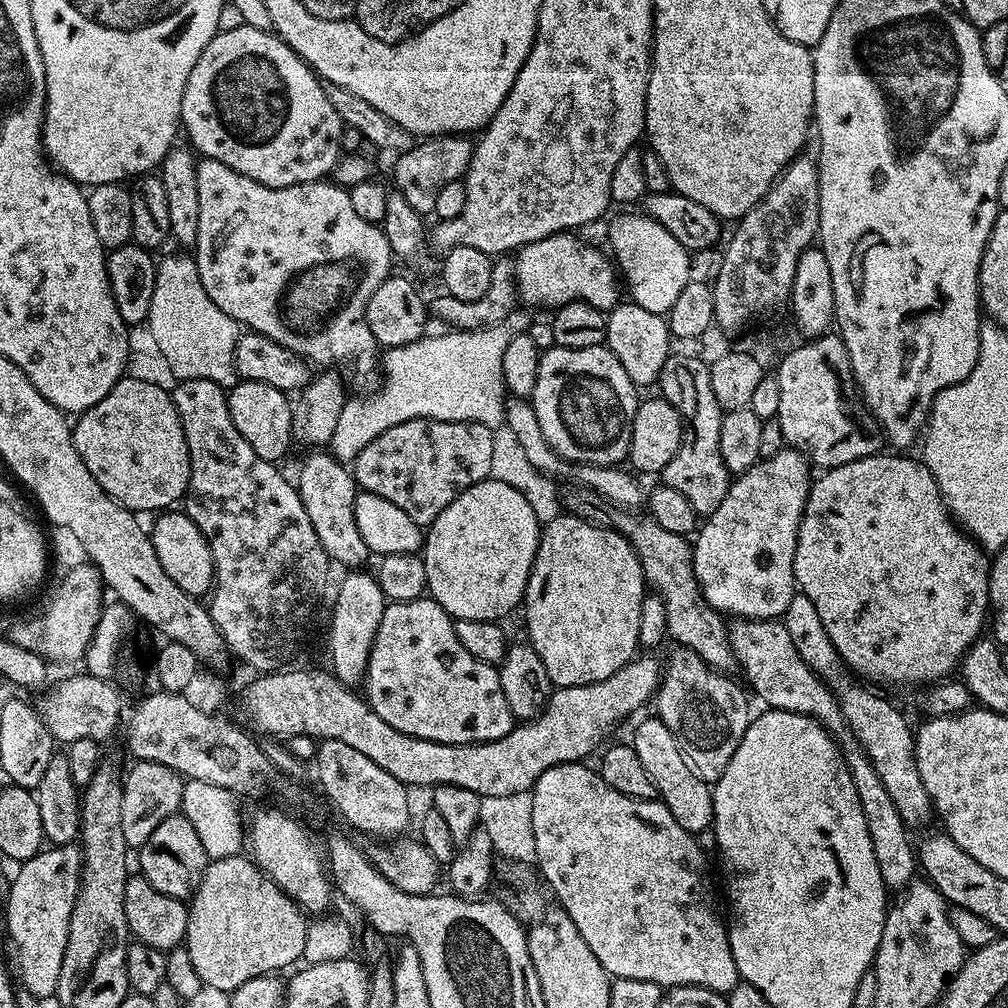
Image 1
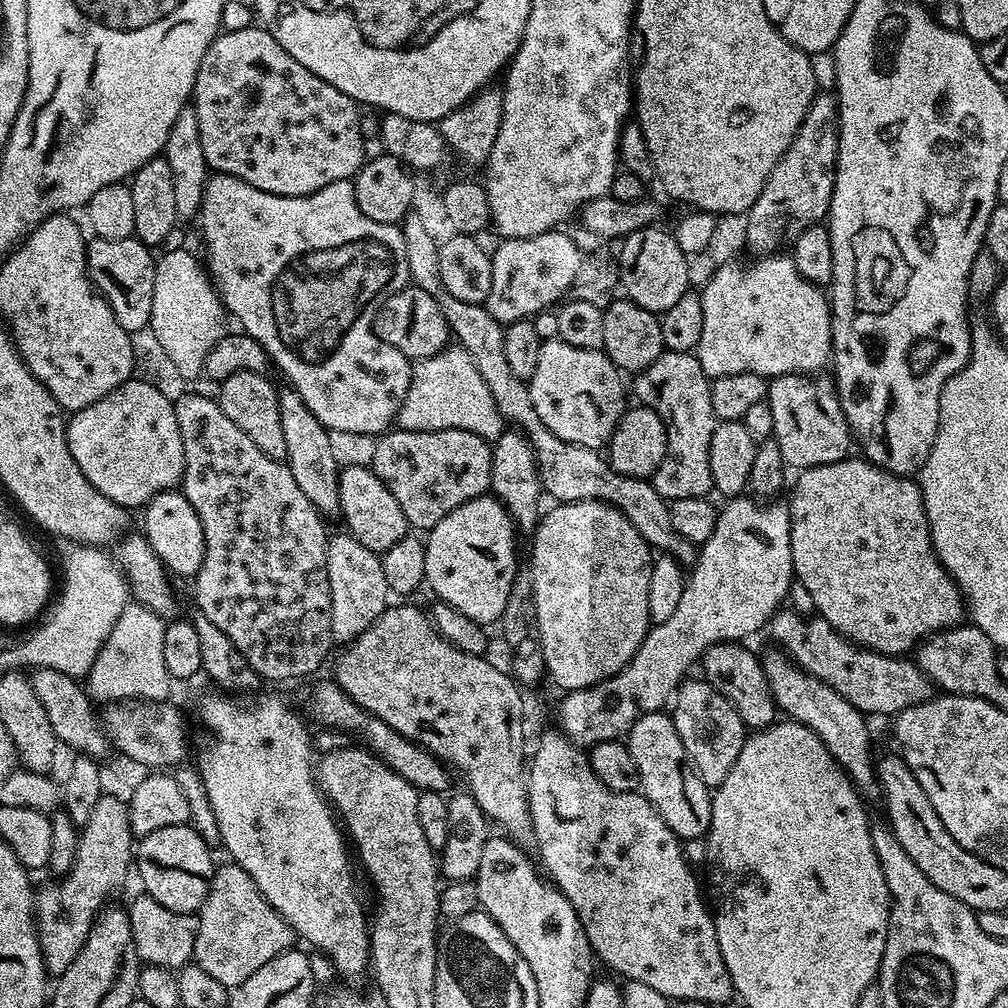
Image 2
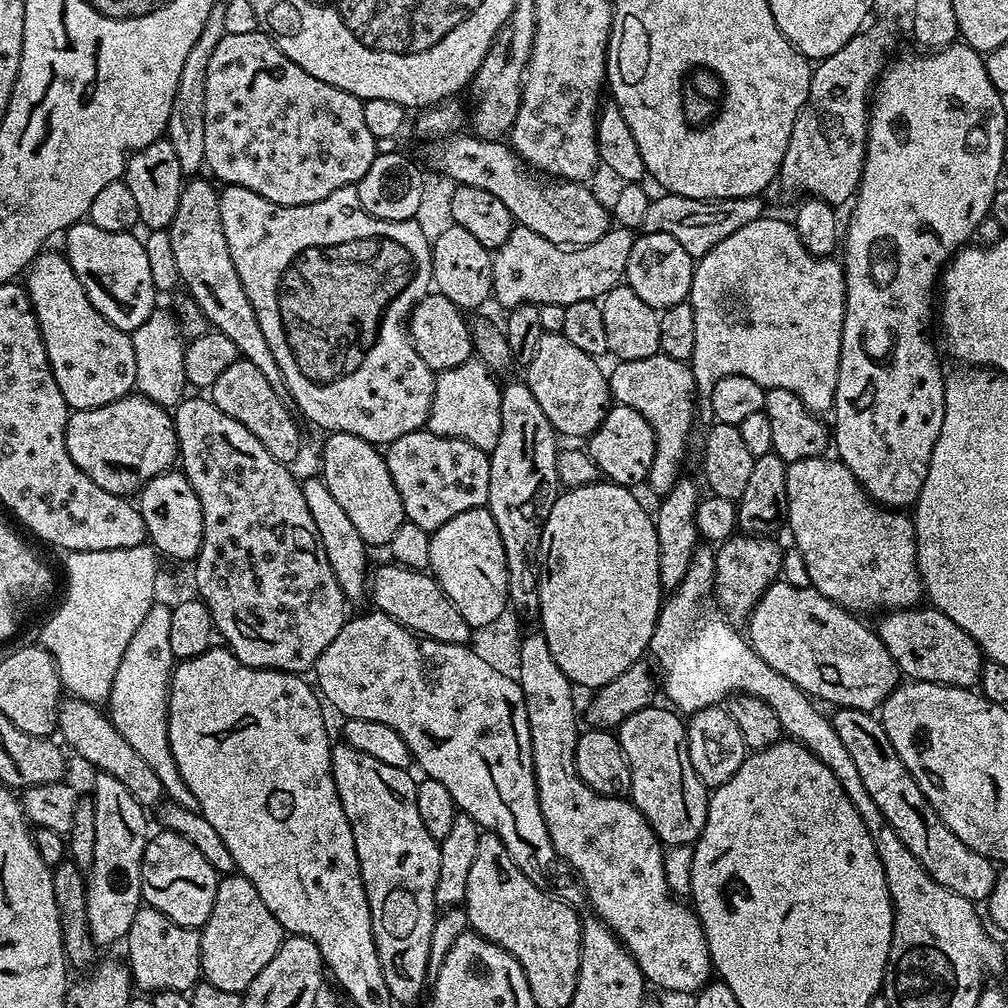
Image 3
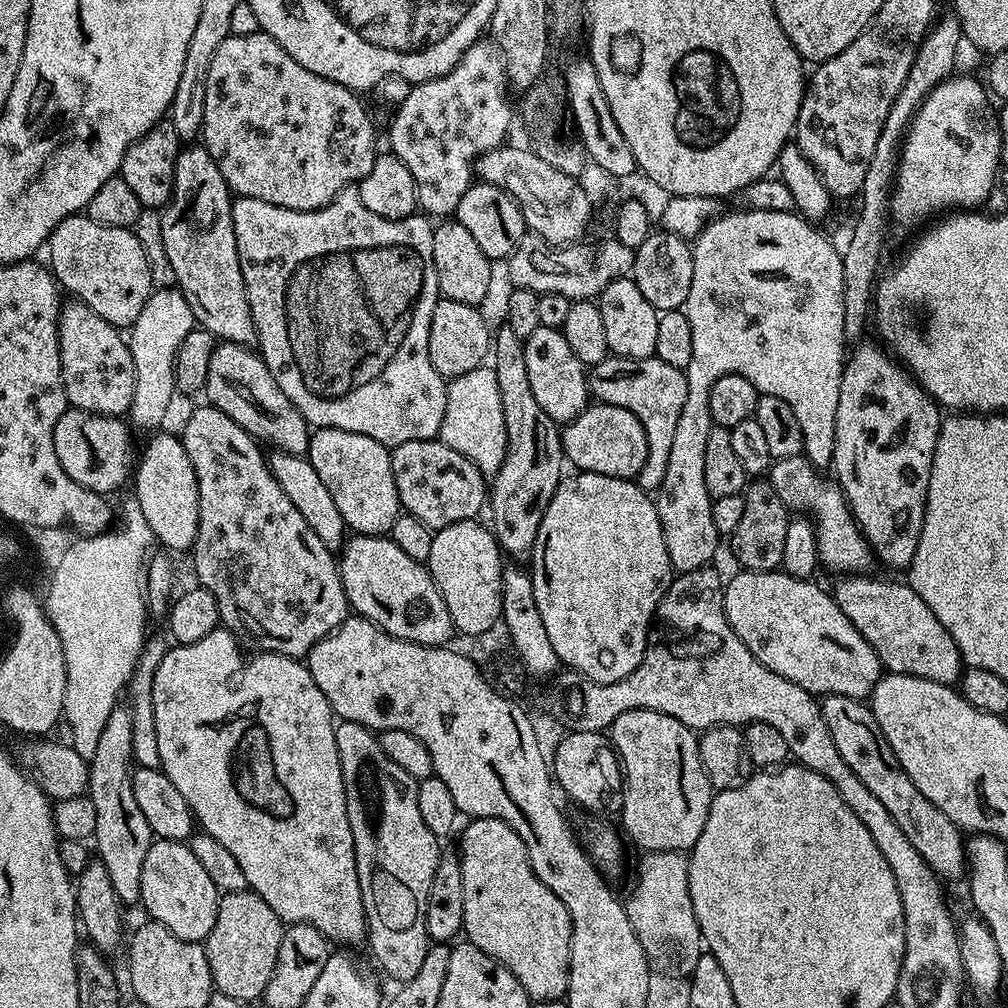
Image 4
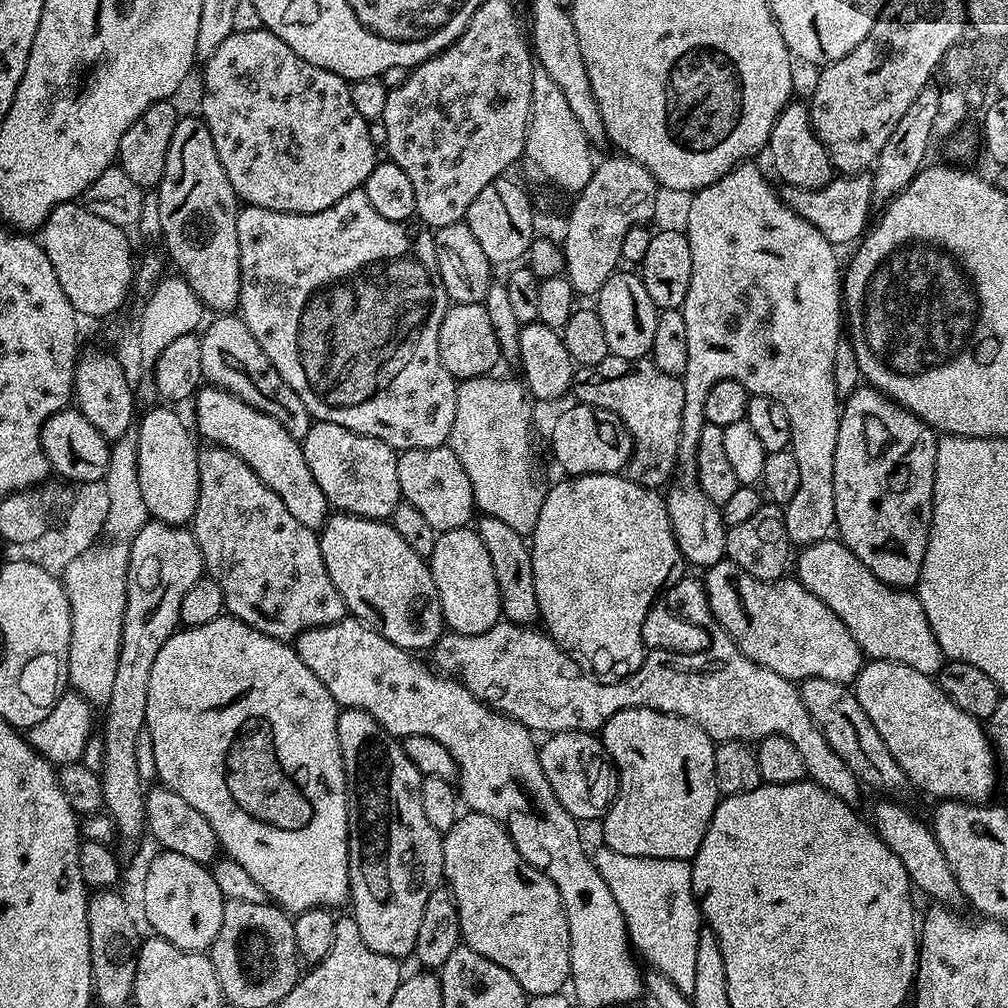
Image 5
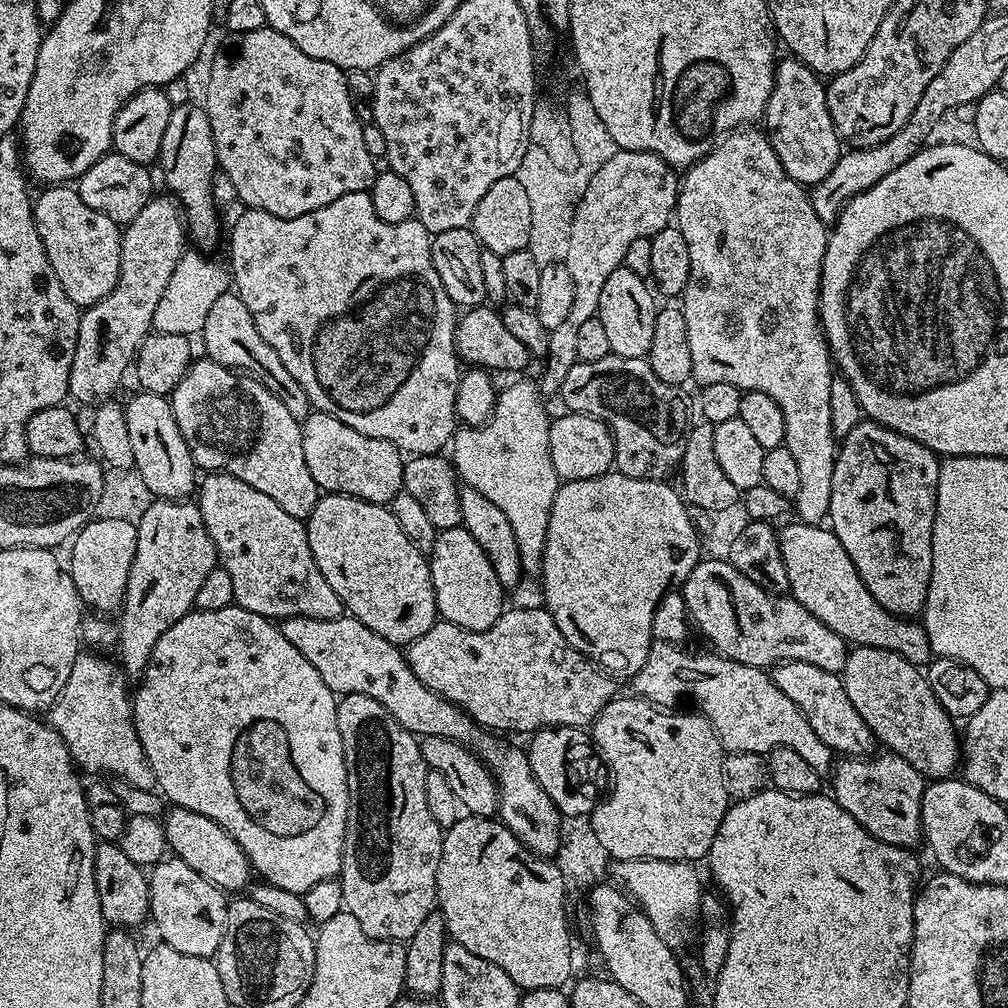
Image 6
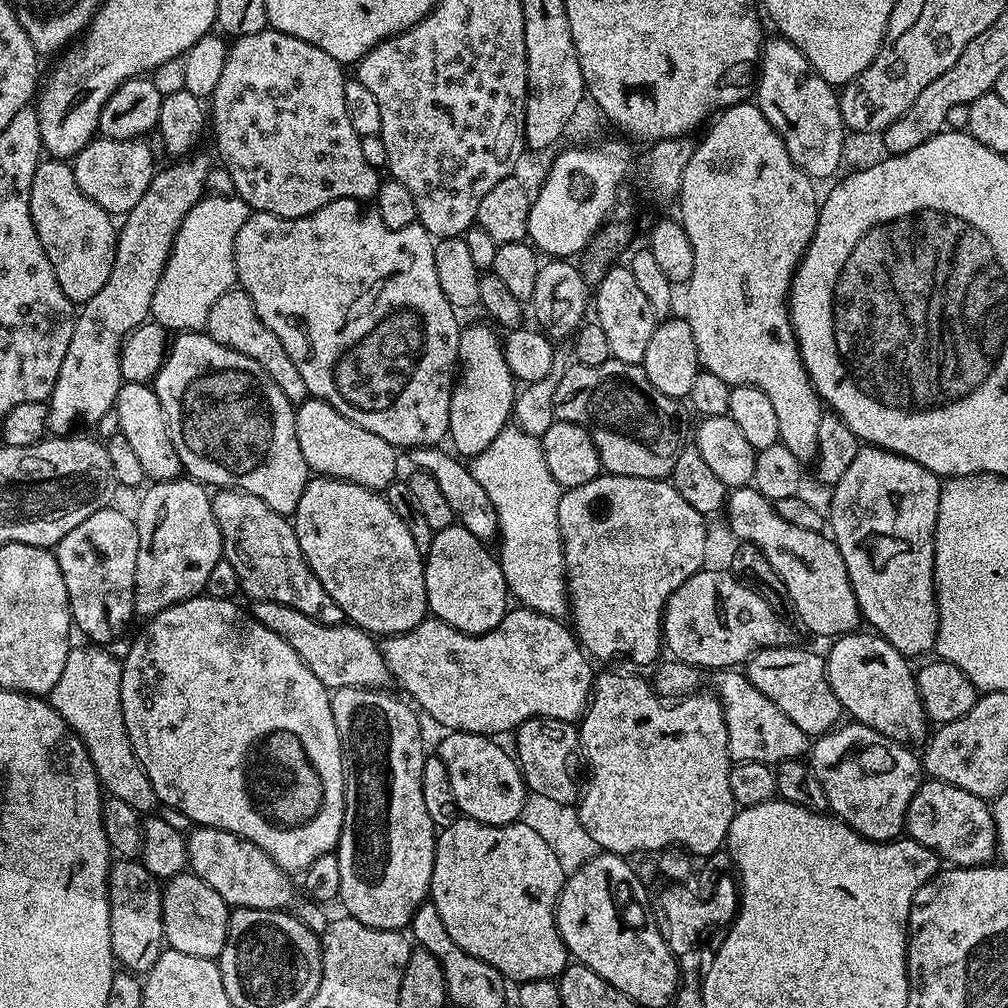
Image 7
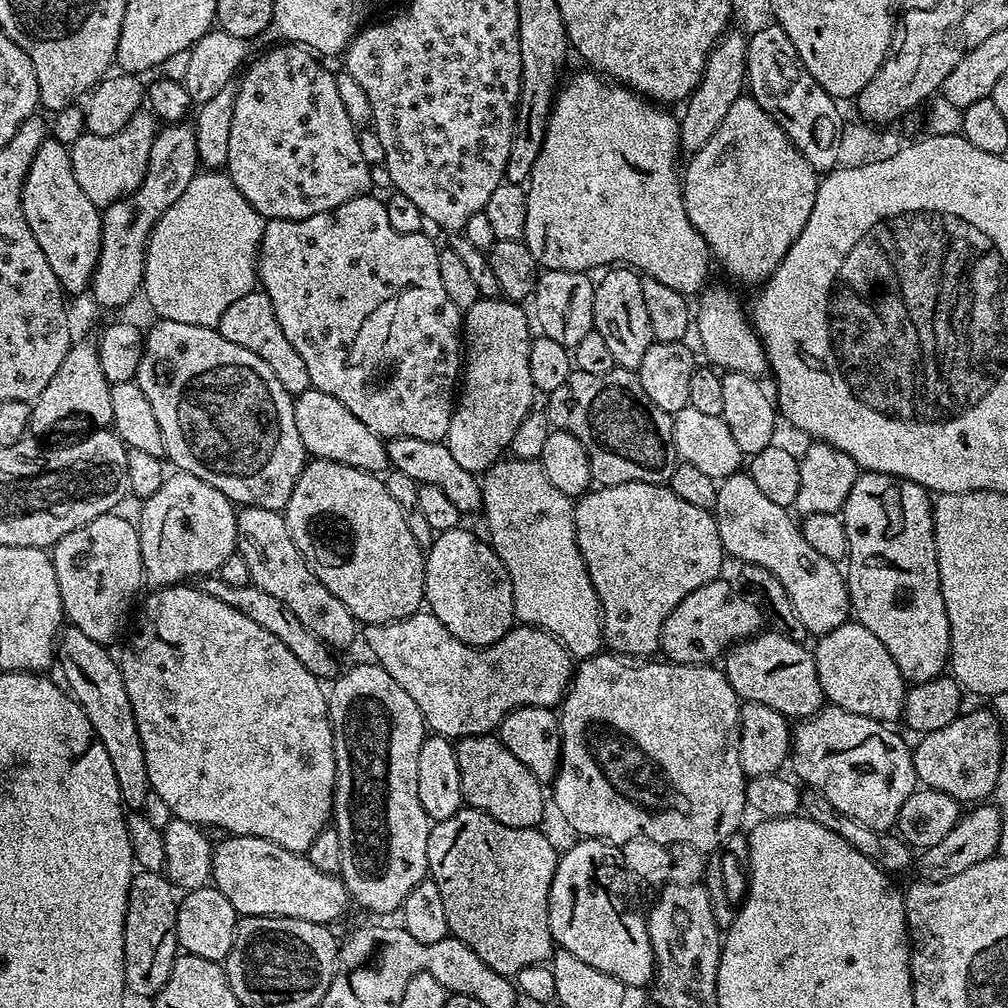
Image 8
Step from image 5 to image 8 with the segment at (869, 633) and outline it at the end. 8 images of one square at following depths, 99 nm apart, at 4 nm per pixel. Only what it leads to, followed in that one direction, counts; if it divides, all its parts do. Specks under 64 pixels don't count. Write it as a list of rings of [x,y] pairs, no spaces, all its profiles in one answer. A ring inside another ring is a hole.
[[[741,470],[719,481],[714,515],[718,526],[718,538],[725,553],[729,557],[737,556],[737,561],[757,564],[770,570],[770,574],[774,574],[774,578],[782,582],[786,594],[790,594],[790,602],[798,618],[802,618],[802,626],[806,626],[809,634],[819,638],[830,630],[838,630],[838,626],[849,623],[848,582],[841,565],[826,558],[826,554],[818,554],[818,550],[814,550],[814,546],[810,546],[810,542],[806,542],[806,538],[800,533],[799,523],[795,519],[792,521],[793,513],[778,506],[778,502],[770,502],[770,498],[766,498],[766,494],[762,494],[762,490],[754,486],[754,478],[750,478],[747,471]]]

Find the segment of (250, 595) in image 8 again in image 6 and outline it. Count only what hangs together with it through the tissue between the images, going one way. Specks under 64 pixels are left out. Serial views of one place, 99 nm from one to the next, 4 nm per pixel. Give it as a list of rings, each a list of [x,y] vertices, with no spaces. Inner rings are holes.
[[[345,614],[334,618],[333,620],[315,620],[309,616],[292,616],[289,620],[283,621],[279,625],[280,632],[322,674],[322,682],[330,686],[330,690],[340,696],[349,696],[350,694],[366,694],[366,698],[374,698],[374,702],[382,702],[391,716],[399,722],[400,725],[415,734],[421,736],[441,736],[450,738],[459,744],[465,744],[472,749],[477,756],[483,760],[493,776],[496,777],[496,786],[500,790],[500,807],[498,809],[499,819],[505,826],[522,841],[530,851],[537,856],[552,858],[557,855],[561,842],[561,823],[562,817],[560,811],[554,806],[554,802],[542,790],[538,778],[530,770],[530,762],[523,751],[516,748],[503,748],[499,744],[497,737],[491,731],[485,730],[476,724],[465,712],[456,704],[452,704],[446,698],[442,698],[434,690],[430,690],[410,670],[408,657],[397,645],[391,644],[386,638],[374,634],[361,620],[354,619],[350,614]]]

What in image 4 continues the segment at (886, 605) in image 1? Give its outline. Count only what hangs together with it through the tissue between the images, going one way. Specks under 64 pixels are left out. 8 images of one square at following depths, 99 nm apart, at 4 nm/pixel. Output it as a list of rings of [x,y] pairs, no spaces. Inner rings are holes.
[[[801,454],[794,458],[773,460],[772,467],[766,473],[768,483],[778,490],[778,498],[782,498],[789,510],[796,514],[807,514],[816,525],[818,538],[818,554],[823,567],[833,568],[836,574],[864,574],[874,564],[874,553],[868,545],[856,519],[848,509],[844,491],[835,479],[826,477],[821,469],[816,468],[808,461],[807,456]]]

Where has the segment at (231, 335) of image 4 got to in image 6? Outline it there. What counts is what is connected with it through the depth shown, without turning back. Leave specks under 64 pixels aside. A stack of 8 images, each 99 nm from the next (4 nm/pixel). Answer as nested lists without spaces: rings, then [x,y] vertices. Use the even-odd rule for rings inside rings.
[[[177,103],[171,112],[169,125],[162,138],[158,165],[162,168],[164,184],[182,209],[186,221],[186,236],[197,249],[212,250],[220,240],[220,216],[216,213],[216,196],[212,193],[214,174],[218,170],[213,131],[208,112],[203,105]]]

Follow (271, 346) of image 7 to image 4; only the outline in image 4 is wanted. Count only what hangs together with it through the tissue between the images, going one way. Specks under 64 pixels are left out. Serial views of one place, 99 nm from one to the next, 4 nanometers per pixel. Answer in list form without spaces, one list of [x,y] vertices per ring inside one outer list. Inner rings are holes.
[[[227,342],[217,343],[214,354],[210,354],[210,370],[206,370],[202,392],[208,395],[207,403],[211,407],[234,418],[242,430],[265,445],[268,443],[269,449],[307,457],[308,443],[312,437],[310,425],[306,418],[302,418],[298,406],[294,406],[294,402],[282,394],[282,386],[274,382],[274,374],[270,374],[264,357],[252,348]]]

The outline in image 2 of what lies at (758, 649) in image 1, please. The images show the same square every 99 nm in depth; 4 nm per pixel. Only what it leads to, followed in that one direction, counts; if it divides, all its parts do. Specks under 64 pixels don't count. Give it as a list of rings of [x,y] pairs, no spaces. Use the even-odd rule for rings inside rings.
[[[787,652],[763,653],[762,663],[772,697],[776,699],[777,709],[785,717],[804,724],[830,750],[830,754],[842,766],[842,770],[852,779],[852,784],[865,801],[871,802],[880,796],[880,781],[876,778],[876,760],[872,756],[872,736],[868,733],[865,713],[859,712],[854,705],[846,702],[838,690],[826,686],[818,678],[802,669],[788,657]]]

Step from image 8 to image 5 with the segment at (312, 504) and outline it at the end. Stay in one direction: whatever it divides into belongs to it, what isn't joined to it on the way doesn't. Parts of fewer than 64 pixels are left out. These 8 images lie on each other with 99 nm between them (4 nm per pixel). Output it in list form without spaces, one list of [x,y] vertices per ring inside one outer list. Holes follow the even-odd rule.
[[[336,512],[325,520],[318,535],[330,582],[355,619],[364,621],[394,646],[409,650],[431,649],[445,635],[444,611],[429,561],[414,554],[391,523]]]

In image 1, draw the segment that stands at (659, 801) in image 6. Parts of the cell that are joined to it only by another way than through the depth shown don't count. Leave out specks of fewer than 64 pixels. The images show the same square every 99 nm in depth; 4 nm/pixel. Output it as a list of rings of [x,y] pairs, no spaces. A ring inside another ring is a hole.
[[[658,718],[644,720],[632,732],[630,743],[638,754],[638,759],[642,761],[642,766],[646,766],[646,774],[656,787],[657,797],[674,814],[674,819],[678,826],[682,826],[688,832],[697,834],[700,831],[711,829],[712,826],[712,790],[702,778],[690,770],[688,760],[684,756],[684,751],[678,746],[674,734]]]

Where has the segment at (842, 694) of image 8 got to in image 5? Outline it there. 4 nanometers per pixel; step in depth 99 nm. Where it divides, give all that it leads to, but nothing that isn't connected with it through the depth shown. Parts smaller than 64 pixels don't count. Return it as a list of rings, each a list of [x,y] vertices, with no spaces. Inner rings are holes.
[[[869,659],[854,681],[866,718],[882,734],[905,777],[940,800],[987,801],[996,788],[998,761],[985,725],[954,706],[933,677],[918,674],[902,662]]]

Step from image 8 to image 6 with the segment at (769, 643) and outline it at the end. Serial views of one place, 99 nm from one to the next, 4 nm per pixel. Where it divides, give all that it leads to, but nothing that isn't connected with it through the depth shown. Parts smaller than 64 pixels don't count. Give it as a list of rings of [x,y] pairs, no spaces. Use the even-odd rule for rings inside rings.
[[[785,660],[777,663],[770,675],[778,690],[782,690],[782,694],[786,694],[786,698],[790,698],[790,702],[794,702],[798,710],[802,710],[806,722],[810,722],[810,727],[814,729],[814,734],[818,734],[818,738],[822,738],[822,742],[826,742],[833,753],[844,758],[868,758],[877,751],[876,735],[870,730],[870,726],[866,726],[862,714],[854,710],[854,702],[850,702],[843,679],[837,673],[810,666],[810,662]]]

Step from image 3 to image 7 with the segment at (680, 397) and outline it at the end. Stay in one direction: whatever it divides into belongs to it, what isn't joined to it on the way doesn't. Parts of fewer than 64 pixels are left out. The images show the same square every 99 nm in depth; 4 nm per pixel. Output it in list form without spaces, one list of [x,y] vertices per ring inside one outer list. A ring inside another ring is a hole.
[[[610,359],[602,366],[582,366],[573,363],[572,368],[559,373],[560,381],[554,390],[554,417],[570,424],[580,424],[590,434],[598,452],[601,469],[609,476],[626,478],[650,478],[668,480],[682,451],[680,436],[672,416],[663,408],[662,397],[653,390],[643,367]]]

